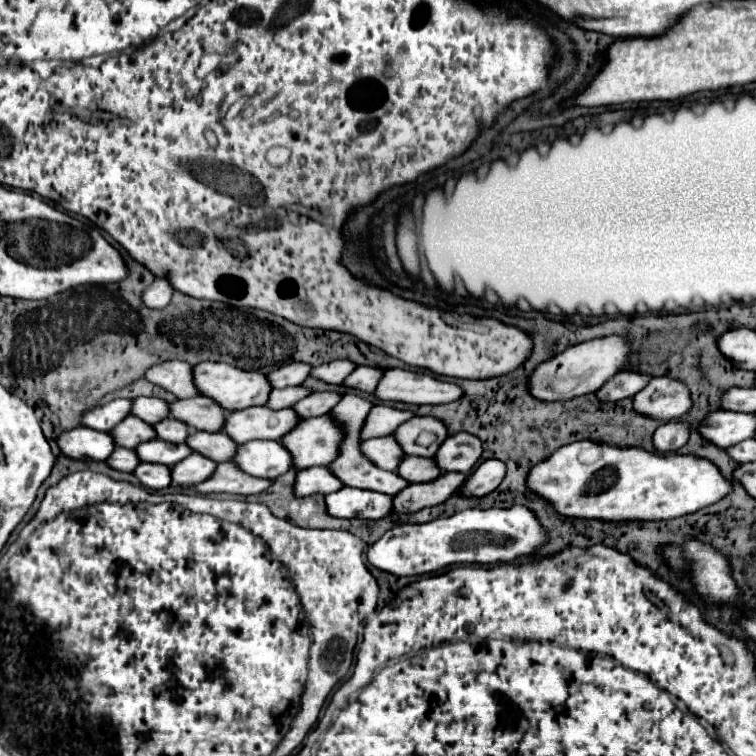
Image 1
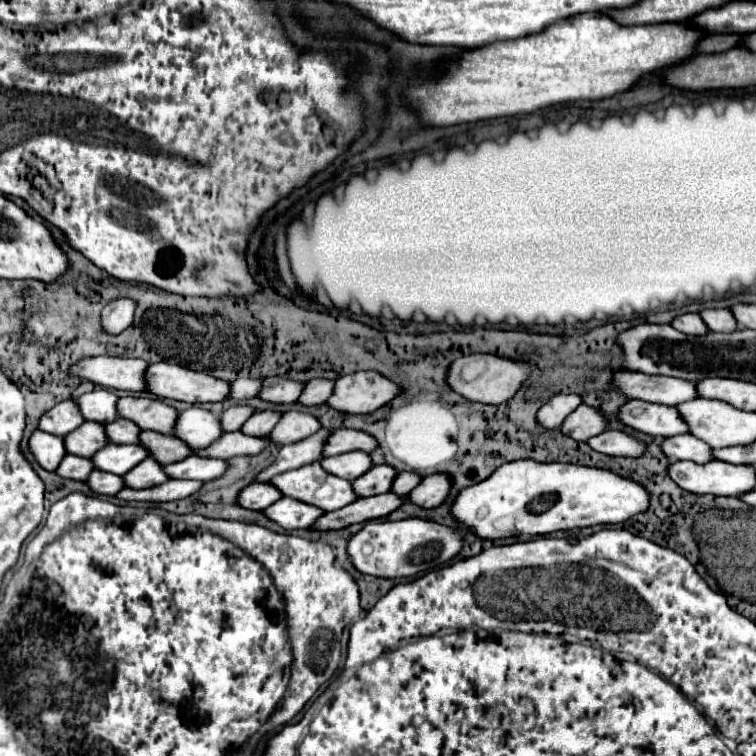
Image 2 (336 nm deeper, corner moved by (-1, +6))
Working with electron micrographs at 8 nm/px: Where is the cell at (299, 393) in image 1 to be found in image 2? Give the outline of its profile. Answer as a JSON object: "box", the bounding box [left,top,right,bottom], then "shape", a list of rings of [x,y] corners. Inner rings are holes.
{"box":[220,406,254,432],"shape":[[[232,406],[228,408],[222,416],[220,416],[220,426],[222,432],[236,432],[240,430],[240,426],[254,414],[252,408],[248,406]]]}

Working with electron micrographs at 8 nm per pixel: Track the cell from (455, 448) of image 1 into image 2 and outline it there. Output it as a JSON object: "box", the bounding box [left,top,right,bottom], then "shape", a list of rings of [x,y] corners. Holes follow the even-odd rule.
{"box":[392,472,420,496],"shape":[[[398,472],[396,474],[396,478],[394,478],[394,482],[392,482],[392,492],[398,496],[406,496],[414,486],[418,486],[418,482],[420,482],[420,476],[418,474],[414,474],[414,472]]]}

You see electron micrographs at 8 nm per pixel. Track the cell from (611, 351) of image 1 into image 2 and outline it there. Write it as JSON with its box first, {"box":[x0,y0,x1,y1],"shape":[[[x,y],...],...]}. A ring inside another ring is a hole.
{"box":[446,354,530,404],"shape":[[[470,354],[456,358],[446,370],[448,386],[472,402],[482,404],[502,404],[514,396],[514,390],[530,376],[530,364],[512,362],[508,358],[492,356],[492,354]]]}

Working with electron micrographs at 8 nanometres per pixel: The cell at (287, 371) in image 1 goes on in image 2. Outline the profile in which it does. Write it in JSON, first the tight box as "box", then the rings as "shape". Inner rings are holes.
{"box":[230,378,262,400],"shape":[[[238,378],[230,384],[230,400],[248,400],[254,398],[258,394],[262,386],[262,378],[260,380],[252,380],[252,378]]]}

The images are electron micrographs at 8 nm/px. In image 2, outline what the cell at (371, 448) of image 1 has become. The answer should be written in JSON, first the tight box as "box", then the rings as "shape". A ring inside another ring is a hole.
{"box":[320,452,370,480],"shape":[[[350,452],[350,454],[338,454],[338,456],[330,456],[330,458],[322,458],[320,466],[338,478],[344,480],[356,480],[358,476],[362,476],[366,470],[370,470],[370,456],[366,452]]]}

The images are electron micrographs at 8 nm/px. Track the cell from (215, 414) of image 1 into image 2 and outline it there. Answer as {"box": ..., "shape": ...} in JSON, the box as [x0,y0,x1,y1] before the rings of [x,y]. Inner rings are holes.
{"box":[116,398,178,434],"shape":[[[118,398],[116,412],[120,418],[132,420],[140,430],[154,430],[160,434],[170,434],[178,416],[172,406],[152,398]]]}

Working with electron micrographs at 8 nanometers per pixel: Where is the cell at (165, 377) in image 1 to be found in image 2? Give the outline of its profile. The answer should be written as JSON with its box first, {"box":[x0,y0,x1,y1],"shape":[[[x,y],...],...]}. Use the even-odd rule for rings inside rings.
{"box":[70,356,148,390],"shape":[[[94,356],[70,366],[70,376],[114,390],[142,390],[142,370],[146,370],[146,366],[148,364],[138,358]]]}

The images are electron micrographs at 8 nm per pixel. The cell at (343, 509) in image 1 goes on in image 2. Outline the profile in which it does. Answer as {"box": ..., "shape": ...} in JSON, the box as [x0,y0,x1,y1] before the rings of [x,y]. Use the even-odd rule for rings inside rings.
{"box":[262,498,322,530],"shape":[[[280,498],[262,514],[276,522],[284,530],[298,530],[298,528],[308,528],[314,524],[318,516],[322,516],[322,510],[314,510],[314,506],[306,506],[304,502],[294,502],[292,498]]]}

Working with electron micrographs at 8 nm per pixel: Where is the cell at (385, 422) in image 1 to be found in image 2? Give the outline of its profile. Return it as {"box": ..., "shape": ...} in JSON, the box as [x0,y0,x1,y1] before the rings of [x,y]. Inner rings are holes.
{"box":[252,430,330,482],"shape":[[[318,430],[314,436],[300,440],[296,444],[284,446],[280,448],[276,460],[262,472],[258,472],[254,476],[252,482],[268,482],[272,476],[312,464],[316,460],[322,460],[322,438],[326,438],[326,434],[330,434],[328,430]]]}

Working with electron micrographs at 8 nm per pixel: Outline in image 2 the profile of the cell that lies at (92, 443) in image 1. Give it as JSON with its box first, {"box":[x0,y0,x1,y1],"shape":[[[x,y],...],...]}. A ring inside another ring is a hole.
{"box":[28,430,66,470],"shape":[[[40,430],[32,432],[32,436],[28,440],[28,448],[44,470],[54,470],[54,466],[58,466],[58,462],[66,454],[62,438],[54,436],[54,434],[42,434]]]}

